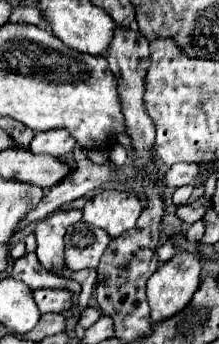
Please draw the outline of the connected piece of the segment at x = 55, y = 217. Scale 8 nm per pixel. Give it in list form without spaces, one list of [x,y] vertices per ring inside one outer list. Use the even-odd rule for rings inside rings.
[[[58,210],[36,224],[34,228],[38,242],[36,254],[38,254],[38,262],[46,270],[64,266],[64,234],[66,228],[78,222],[80,218],[82,218],[82,210]]]

